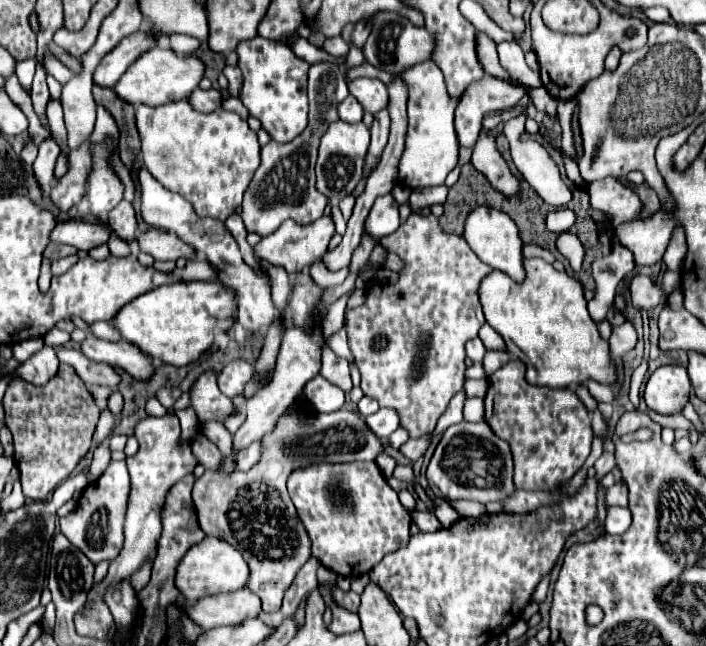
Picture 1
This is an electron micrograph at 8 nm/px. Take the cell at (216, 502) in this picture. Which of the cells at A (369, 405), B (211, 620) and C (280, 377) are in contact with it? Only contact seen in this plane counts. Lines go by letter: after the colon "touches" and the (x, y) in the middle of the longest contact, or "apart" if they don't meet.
A: touches (359, 412)
B: touches (257, 595)
C: touches (274, 427)

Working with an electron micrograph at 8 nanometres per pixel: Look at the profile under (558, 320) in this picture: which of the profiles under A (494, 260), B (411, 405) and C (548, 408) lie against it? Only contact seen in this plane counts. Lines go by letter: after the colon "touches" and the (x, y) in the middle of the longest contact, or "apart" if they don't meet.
A: touches (510, 275)
B: touches (479, 298)
C: touches (535, 384)

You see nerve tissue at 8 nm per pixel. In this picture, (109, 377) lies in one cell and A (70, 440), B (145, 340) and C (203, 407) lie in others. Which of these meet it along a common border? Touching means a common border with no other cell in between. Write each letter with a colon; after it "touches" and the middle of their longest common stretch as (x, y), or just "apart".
A: touches (77, 374)
B: apart
C: apart

